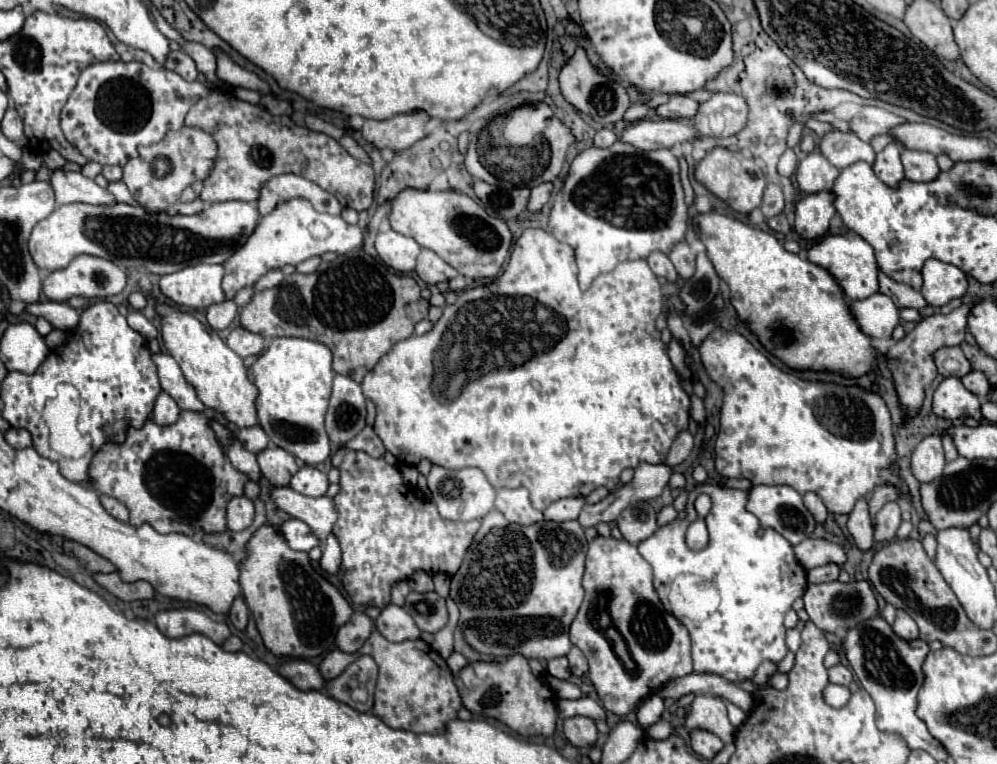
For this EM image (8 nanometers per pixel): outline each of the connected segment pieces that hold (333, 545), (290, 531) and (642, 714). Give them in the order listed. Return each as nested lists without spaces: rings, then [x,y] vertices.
[[[330,534],[330,538],[326,538],[326,542],[322,544],[322,558],[320,558],[320,566],[322,570],[326,570],[328,574],[338,574],[340,572],[340,562],[342,562],[342,552],[340,552],[340,542],[334,534]]]
[[[288,520],[280,526],[284,538],[288,540],[288,546],[294,550],[302,550],[302,552],[310,552],[314,546],[318,546],[318,538],[312,534],[312,530],[306,526],[306,522],[302,520]]]
[[[650,694],[650,698],[644,698],[638,706],[638,720],[642,728],[648,728],[654,722],[658,722],[662,714],[664,714],[664,700],[658,694]]]

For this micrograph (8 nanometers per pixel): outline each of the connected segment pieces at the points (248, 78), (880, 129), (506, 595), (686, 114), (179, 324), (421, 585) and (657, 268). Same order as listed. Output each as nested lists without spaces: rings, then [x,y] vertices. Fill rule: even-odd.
[[[212,50],[216,56],[216,76],[218,80],[222,80],[224,84],[230,84],[234,88],[248,88],[248,90],[256,90],[260,94],[272,94],[270,84],[262,78],[258,78],[254,72],[242,68],[240,64],[236,64],[226,52],[222,50]]]
[[[864,106],[864,110],[850,120],[850,130],[864,142],[870,142],[874,136],[890,134],[890,130],[900,124],[906,124],[906,118],[896,116],[884,108]]]
[[[492,510],[482,518],[482,526],[476,532],[460,570],[452,576],[452,598],[460,606],[460,628],[468,644],[490,656],[512,656],[524,654],[526,658],[550,660],[566,656],[572,648],[568,638],[570,624],[582,604],[584,588],[584,558],[588,550],[588,540],[584,528],[576,520],[568,522],[542,522],[532,526],[520,526],[508,522],[502,512]]]
[[[672,96],[666,104],[656,108],[656,114],[660,118],[692,118],[698,110],[698,102],[690,100],[688,96]]]
[[[156,302],[154,308],[158,310],[162,322],[162,342],[168,354],[180,364],[186,380],[196,388],[198,398],[206,406],[222,412],[228,418],[228,422],[234,424],[236,428],[258,424],[256,404],[254,404],[258,390],[248,380],[242,358],[234,350],[230,350],[226,342],[210,326],[204,326],[190,312],[160,302]]]
[[[418,572],[418,574],[414,574],[414,578],[410,578],[408,584],[410,584],[412,590],[418,590],[418,592],[430,592],[430,590],[434,590],[432,576],[426,574],[426,572]]]
[[[654,252],[648,256],[648,266],[652,268],[652,272],[660,278],[666,278],[668,282],[676,284],[678,282],[678,272],[674,268],[674,264],[670,262],[670,258],[662,252]]]

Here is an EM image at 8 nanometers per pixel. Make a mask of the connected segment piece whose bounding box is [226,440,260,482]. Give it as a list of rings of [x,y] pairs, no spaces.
[[[232,440],[232,442],[228,444],[228,448],[226,448],[226,454],[228,454],[228,458],[230,458],[230,462],[232,462],[232,466],[234,466],[236,470],[248,474],[250,480],[258,482],[258,478],[260,478],[260,468],[258,468],[258,462],[256,462],[256,454],[254,454],[254,452],[248,452],[248,450],[242,446],[242,442]]]

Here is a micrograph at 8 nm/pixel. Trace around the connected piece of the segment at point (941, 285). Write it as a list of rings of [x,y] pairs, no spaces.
[[[926,260],[922,278],[922,296],[930,306],[944,306],[952,298],[962,298],[968,288],[966,274],[960,268],[940,260]]]

